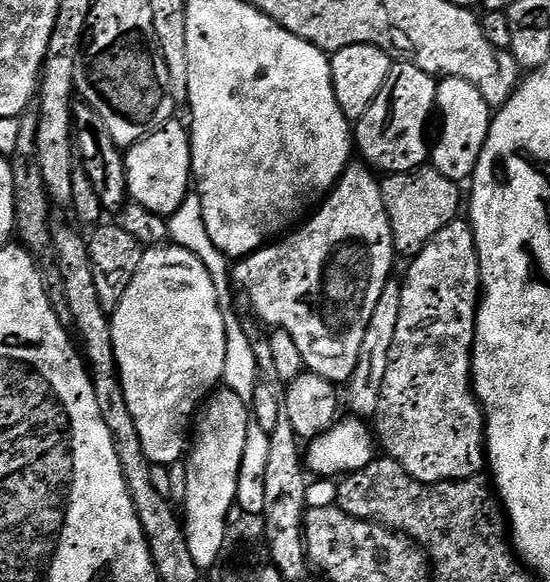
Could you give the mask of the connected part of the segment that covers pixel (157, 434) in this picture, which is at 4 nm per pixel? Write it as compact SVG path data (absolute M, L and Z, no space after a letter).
M166 243L145 249L135 279L131 279L131 287L123 291L123 299L111 315L109 326L111 343L115 347L117 377L121 380L127 411L131 411L131 419L135 419L135 431L139 431L139 443L143 443L150 465L168 467L186 456L191 426L203 402L222 384L226 374L227 313L221 310L221 301L207 267L196 253Z

